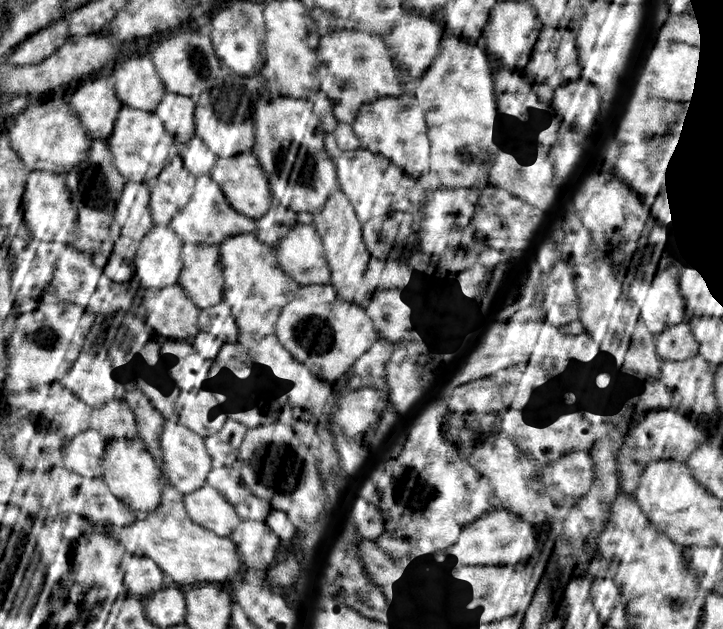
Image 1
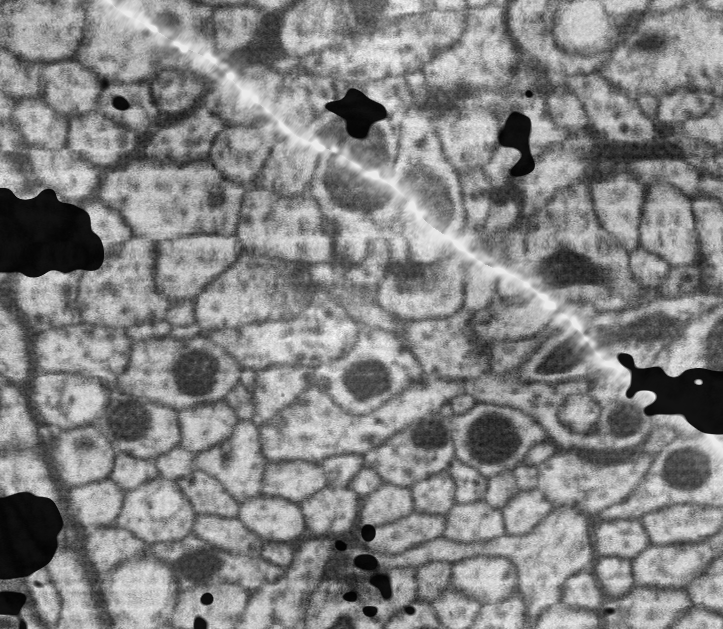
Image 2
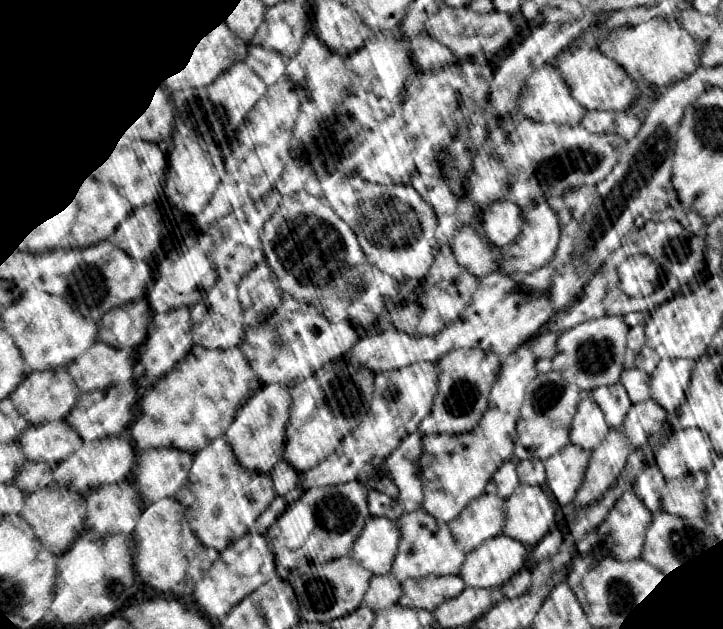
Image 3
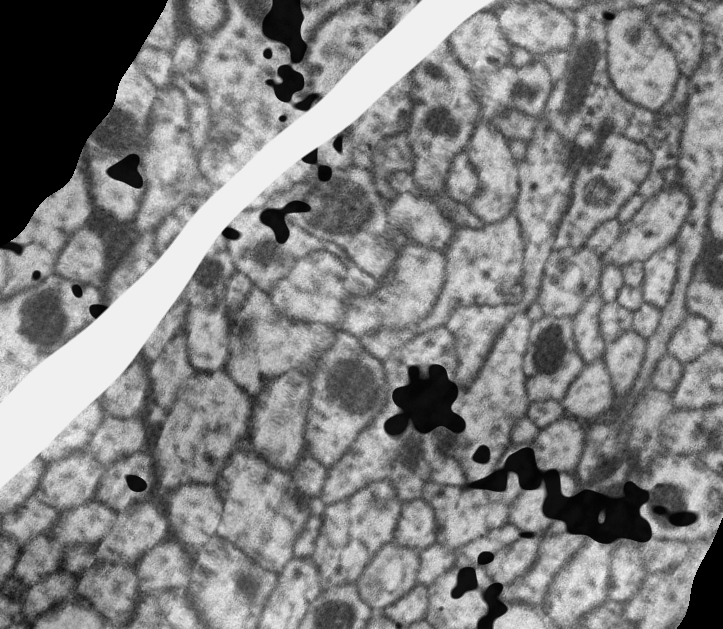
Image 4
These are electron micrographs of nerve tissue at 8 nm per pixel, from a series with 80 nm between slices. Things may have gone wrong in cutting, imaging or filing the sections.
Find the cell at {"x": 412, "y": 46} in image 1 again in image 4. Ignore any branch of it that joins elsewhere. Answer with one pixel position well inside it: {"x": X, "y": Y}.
{"x": 196, "y": 510}

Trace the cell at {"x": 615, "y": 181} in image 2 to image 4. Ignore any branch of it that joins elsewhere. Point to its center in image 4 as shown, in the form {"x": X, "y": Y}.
{"x": 477, "y": 41}

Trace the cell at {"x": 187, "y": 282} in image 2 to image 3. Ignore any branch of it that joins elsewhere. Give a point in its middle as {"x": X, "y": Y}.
{"x": 257, "y": 433}

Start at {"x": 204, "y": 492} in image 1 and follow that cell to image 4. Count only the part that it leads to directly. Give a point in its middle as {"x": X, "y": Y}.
{"x": 661, "y": 268}

